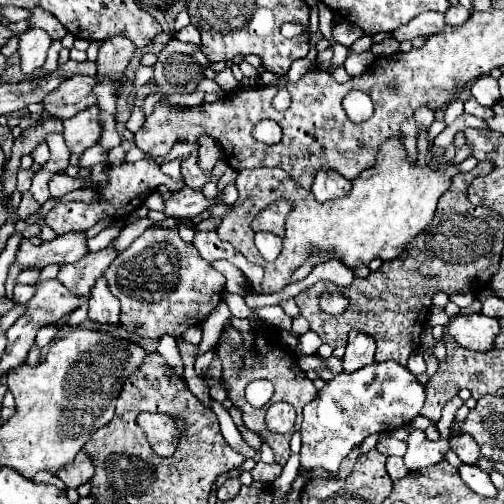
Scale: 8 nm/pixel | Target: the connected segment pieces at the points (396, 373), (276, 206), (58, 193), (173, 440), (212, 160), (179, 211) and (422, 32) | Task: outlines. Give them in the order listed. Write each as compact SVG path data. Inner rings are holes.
M383 361L383 363L371 363L357 373L339 373L335 375L325 389L317 395L315 401L307 403L303 407L303 423L301 423L301 469L313 471L317 467L323 467L331 475L339 473L341 461L369 435L393 431L403 425L409 425L415 415L419 415L425 401L425 387L417 383L415 375L407 369L397 365L395 361Z
M277 201L277 203L271 203L265 211L261 211L251 227L253 231L269 231L269 233L277 233L277 235L283 235L285 231L285 217L289 213L289 203L287 201Z
M59 173L49 179L49 191L51 191L51 197L55 197L55 199L63 197L63 195L69 193L69 191L81 189L81 187L85 187L85 185L89 185L89 179L83 181L83 179L69 177L69 175L59 175Z
M145 411L137 417L137 423L145 431L151 449L159 457L169 457L175 451L179 437L177 437L177 431L173 431L173 419L169 415Z
M211 137L199 139L199 167L203 171L211 171L213 165L217 163L217 159L221 159L221 157L223 157L223 151L215 139L211 139Z
M185 185L177 193L171 193L171 197L165 201L165 215L167 217L197 217L209 205L219 203L219 199L221 197L217 197L215 201L207 201L201 191L193 191Z
M427 11L417 15L415 19L411 19L407 25L399 27L393 37L397 41L411 41L415 37L429 37L433 33L441 33L441 29L445 29L445 15L435 13L435 11Z

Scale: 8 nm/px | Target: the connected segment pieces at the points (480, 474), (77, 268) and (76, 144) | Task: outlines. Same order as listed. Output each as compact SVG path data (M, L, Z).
M461 465L459 467L459 475L463 479L463 483L473 489L477 495L487 497L487 499L495 499L497 497L497 489L493 487L489 475L485 471L481 471L475 465Z
M107 247L97 253L87 253L81 261L63 265L57 279L75 295L75 297L85 297L95 283L95 279L109 267L109 263L117 257L117 253Z
M89 107L71 119L63 119L63 137L71 151L71 155L83 155L85 149L95 145L101 135L101 127L97 123L97 109Z

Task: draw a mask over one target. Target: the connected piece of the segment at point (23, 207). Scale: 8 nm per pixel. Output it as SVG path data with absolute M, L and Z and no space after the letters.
M25 193L23 195L23 199L21 199L21 205L19 205L19 219L29 219L29 215L31 213L35 213L35 211L39 211L39 203L37 201L33 201L33 197L29 195L29 193Z

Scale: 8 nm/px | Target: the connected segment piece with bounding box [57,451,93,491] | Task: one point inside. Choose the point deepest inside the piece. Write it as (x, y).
(79, 471)

